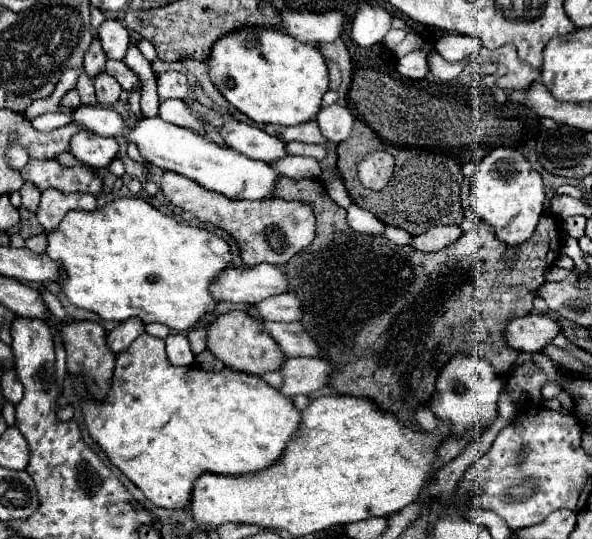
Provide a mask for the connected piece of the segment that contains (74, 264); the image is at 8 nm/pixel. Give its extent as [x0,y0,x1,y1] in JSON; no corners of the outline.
[46,198,232,332]

